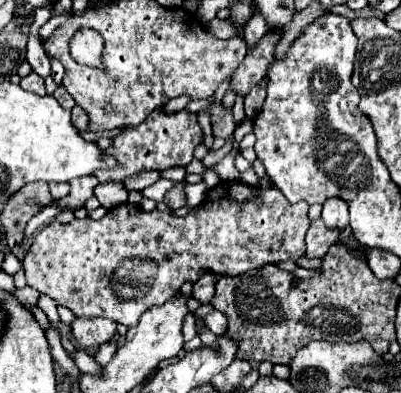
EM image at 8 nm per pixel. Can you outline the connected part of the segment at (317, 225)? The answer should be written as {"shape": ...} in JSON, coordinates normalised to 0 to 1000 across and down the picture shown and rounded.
{"shape":[[[783,557],[773,567],[773,583],[763,593],[763,654],[768,659],[803,659],[813,649],[813,639],[823,634],[828,618],[838,618],[848,608],[848,588],[843,583],[818,583],[803,557]]]}

